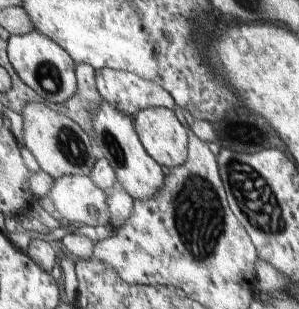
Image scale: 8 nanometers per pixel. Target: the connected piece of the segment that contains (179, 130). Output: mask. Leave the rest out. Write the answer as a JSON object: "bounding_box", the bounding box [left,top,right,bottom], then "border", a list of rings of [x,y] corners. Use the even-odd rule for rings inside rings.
{"bounding_box":[134,107,187,167],"border":[[[147,107],[134,116],[144,149],[160,166],[179,167],[187,161],[187,129],[165,107]]]}

